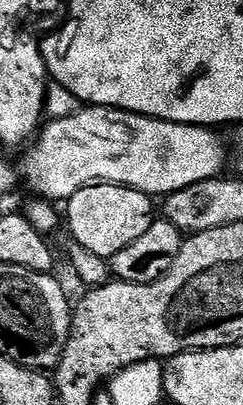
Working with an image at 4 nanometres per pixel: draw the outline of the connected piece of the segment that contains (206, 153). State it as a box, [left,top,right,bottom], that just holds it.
[24,105,227,201]

